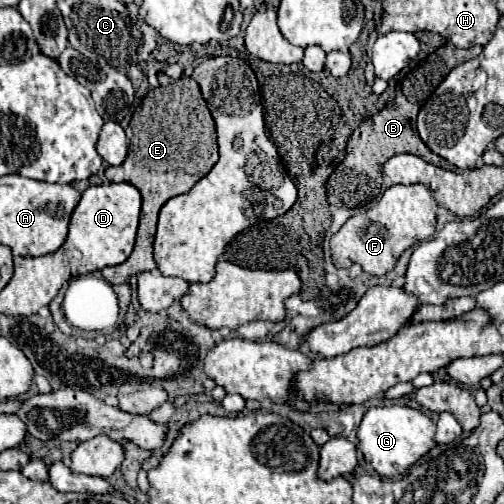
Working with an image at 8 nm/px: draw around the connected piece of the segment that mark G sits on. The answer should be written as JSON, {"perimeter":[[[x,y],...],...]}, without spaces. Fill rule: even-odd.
{"perimeter":[[[389,405],[389,407],[371,407],[357,429],[359,449],[367,463],[381,477],[399,477],[403,475],[419,457],[423,457],[435,445],[435,423],[429,415],[407,405]]]}

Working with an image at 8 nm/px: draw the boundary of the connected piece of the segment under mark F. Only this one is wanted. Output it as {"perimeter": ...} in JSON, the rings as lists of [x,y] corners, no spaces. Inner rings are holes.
{"perimeter":[[[393,185],[393,187],[389,187],[375,207],[371,207],[369,211],[365,211],[361,215],[351,217],[333,235],[331,253],[333,253],[335,267],[351,267],[351,263],[359,263],[363,267],[363,271],[367,271],[371,275],[377,275],[377,277],[387,275],[389,271],[393,271],[393,267],[397,265],[397,261],[405,249],[409,249],[415,241],[427,239],[435,233],[435,211],[437,211],[437,203],[425,185]]]}

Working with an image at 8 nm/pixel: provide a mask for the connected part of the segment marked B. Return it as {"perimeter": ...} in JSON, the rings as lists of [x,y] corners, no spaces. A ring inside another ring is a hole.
{"perimeter":[[[401,91],[397,93],[395,101],[385,105],[379,113],[367,117],[351,135],[347,143],[347,153],[345,159],[335,167],[327,181],[327,199],[335,207],[363,207],[375,201],[381,195],[381,167],[383,163],[397,155],[397,153],[411,153],[419,155],[421,159],[441,165],[441,157],[431,153],[431,149],[421,141],[415,121],[417,121],[419,105],[415,101],[409,101]],[[365,175],[365,177],[361,177]]]}

